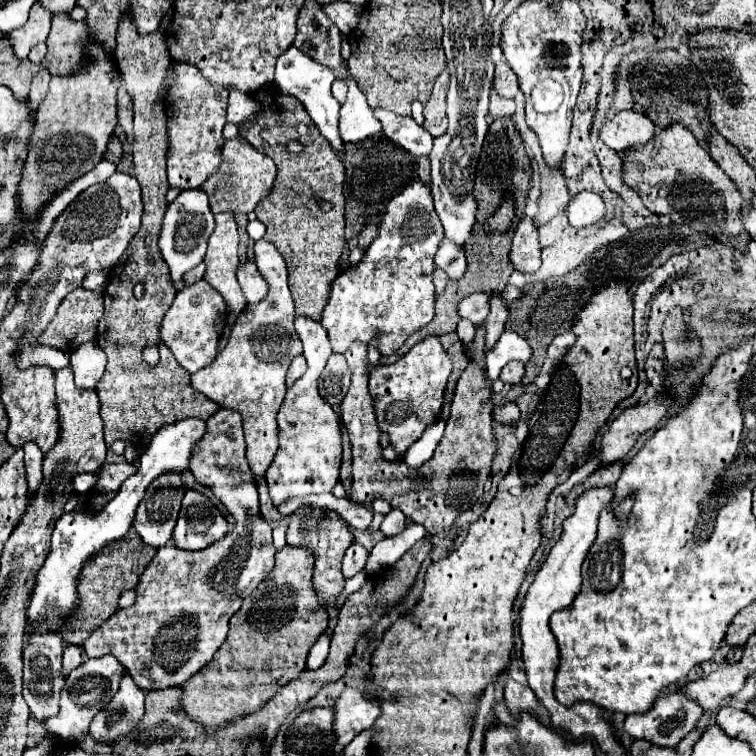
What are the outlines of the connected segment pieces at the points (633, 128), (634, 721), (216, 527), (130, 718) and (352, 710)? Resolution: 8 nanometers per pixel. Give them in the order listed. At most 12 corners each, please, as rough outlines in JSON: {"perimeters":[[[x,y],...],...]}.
{"perimeters":[[[620,111],[600,137],[624,155],[652,141],[646,113]],[[682,689],[628,715],[634,739],[676,747],[704,709]],[[186,489],[176,547],[198,551],[226,535],[226,519],[196,489]],[[124,675],[118,695],[92,721],[108,745],[144,715],[144,691]],[[346,687],[336,705],[336,737],[348,745],[370,729],[380,703]]]}

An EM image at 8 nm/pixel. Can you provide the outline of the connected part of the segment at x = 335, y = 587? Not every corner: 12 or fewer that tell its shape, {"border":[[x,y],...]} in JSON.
{"border":[[256,479],[266,521],[286,519],[286,541],[312,551],[320,605],[344,589],[342,557],[354,543],[348,523],[304,505],[282,517]]}

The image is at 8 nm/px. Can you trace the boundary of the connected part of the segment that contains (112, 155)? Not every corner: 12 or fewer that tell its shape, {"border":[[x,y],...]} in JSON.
{"border":[[110,137],[104,159],[114,165],[120,163],[122,143],[118,137]]}

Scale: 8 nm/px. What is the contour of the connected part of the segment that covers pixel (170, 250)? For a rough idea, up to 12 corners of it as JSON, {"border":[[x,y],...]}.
{"border":[[204,191],[164,215],[160,251],[174,287],[204,261],[214,215]]}

